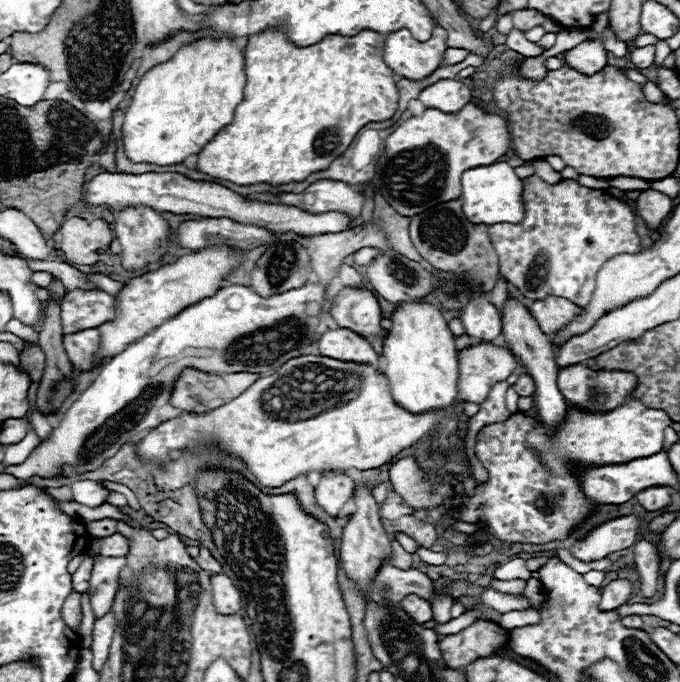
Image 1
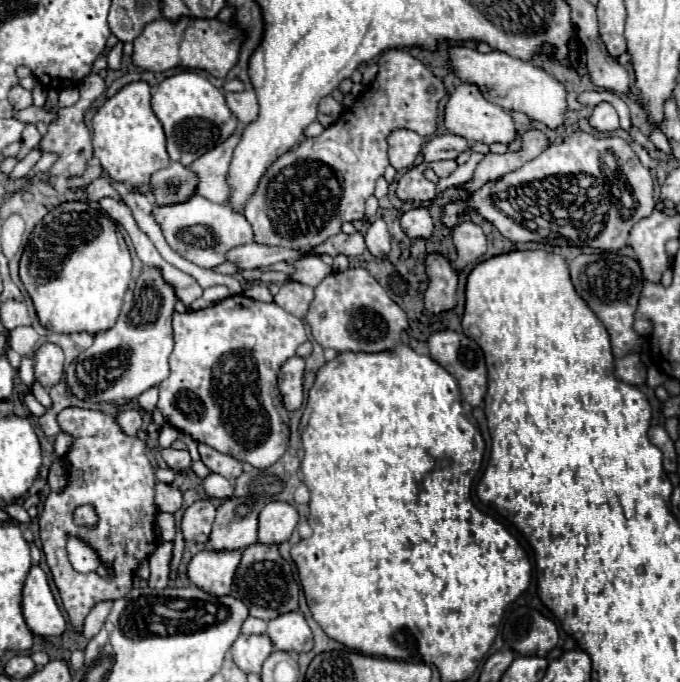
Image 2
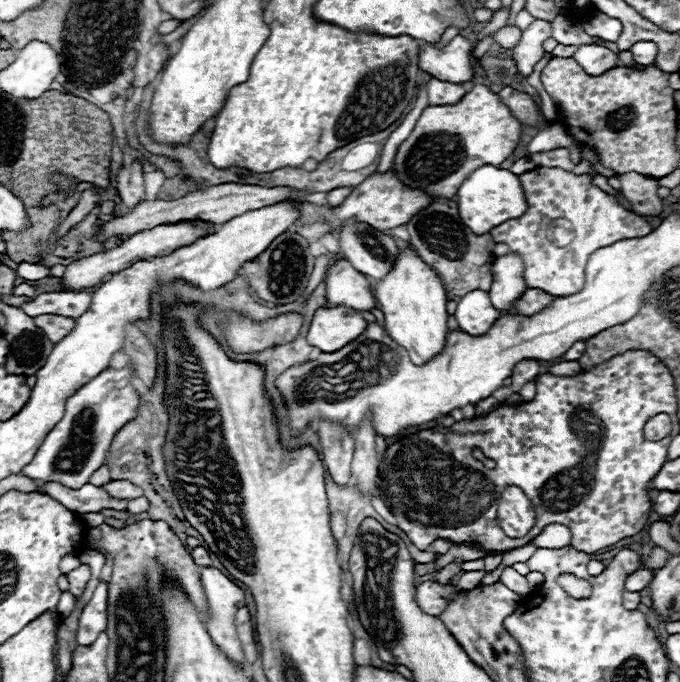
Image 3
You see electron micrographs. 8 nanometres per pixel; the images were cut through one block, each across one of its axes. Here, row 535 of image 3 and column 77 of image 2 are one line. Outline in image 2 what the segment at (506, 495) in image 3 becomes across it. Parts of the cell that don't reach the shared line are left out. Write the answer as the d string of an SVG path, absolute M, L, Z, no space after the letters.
M84 504L84 506L78 506L78 508L76 508L74 520L76 520L78 526L84 526L84 528L96 528L96 524L98 524L98 514L96 514L94 506Z

